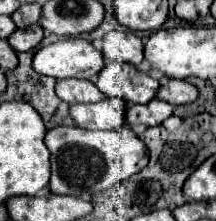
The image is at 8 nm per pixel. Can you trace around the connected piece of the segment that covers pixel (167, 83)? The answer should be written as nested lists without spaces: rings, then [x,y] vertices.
[[[161,77],[159,83],[161,83],[161,87],[157,91],[157,97],[161,101],[173,103],[173,105],[183,105],[183,103],[193,103],[197,99],[197,87],[187,81]]]

